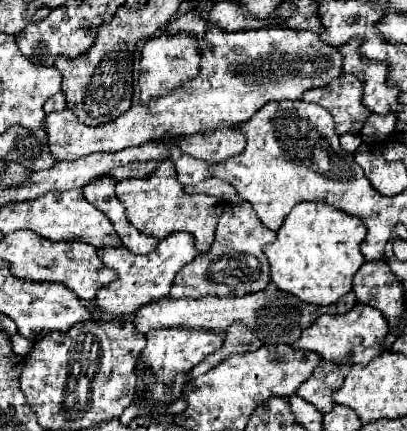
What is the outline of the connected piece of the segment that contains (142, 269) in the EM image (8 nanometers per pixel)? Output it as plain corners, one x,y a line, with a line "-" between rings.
169,235
169,239
163,239
157,243
157,247
147,253
147,255
135,255
131,253
127,247
119,245
119,247
101,247
99,249
99,259
103,261
105,267
117,271
117,279
111,281
109,285
101,287
101,291
97,291
95,297
95,309
101,313
111,313
115,317
119,315
127,315
127,313
135,313
137,307
157,301
161,297
169,295
169,289
173,285
173,277
175,273
191,263
197,255
197,251
193,251
193,239
189,239
189,235

